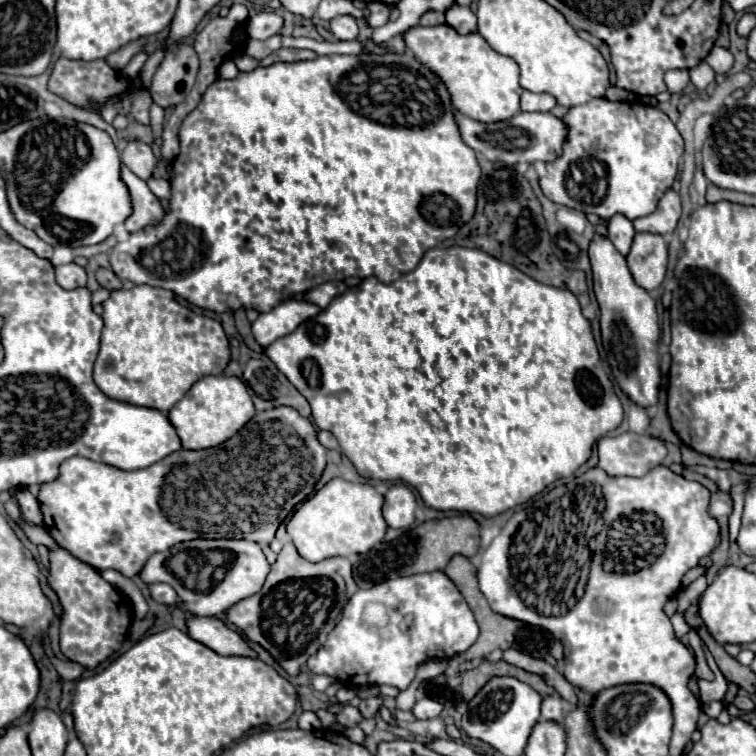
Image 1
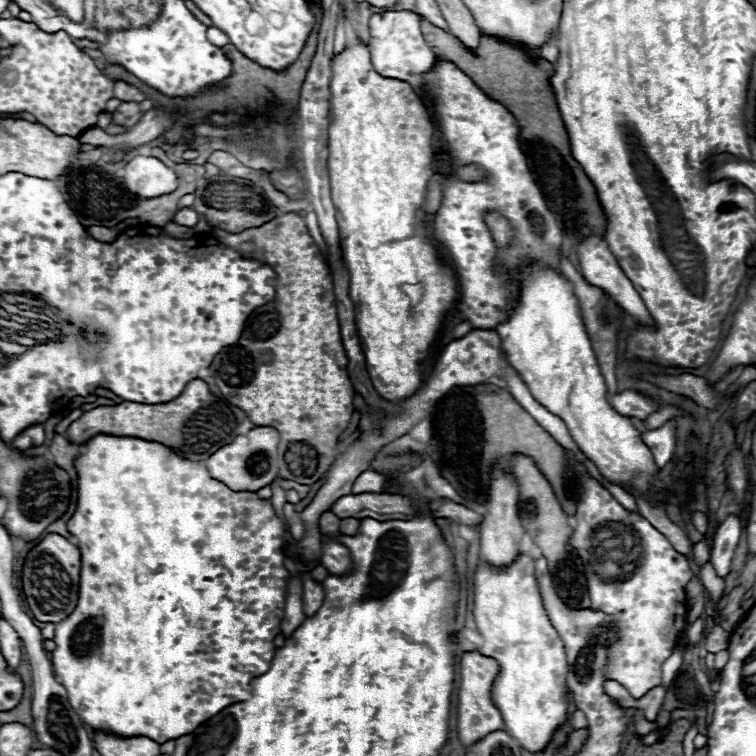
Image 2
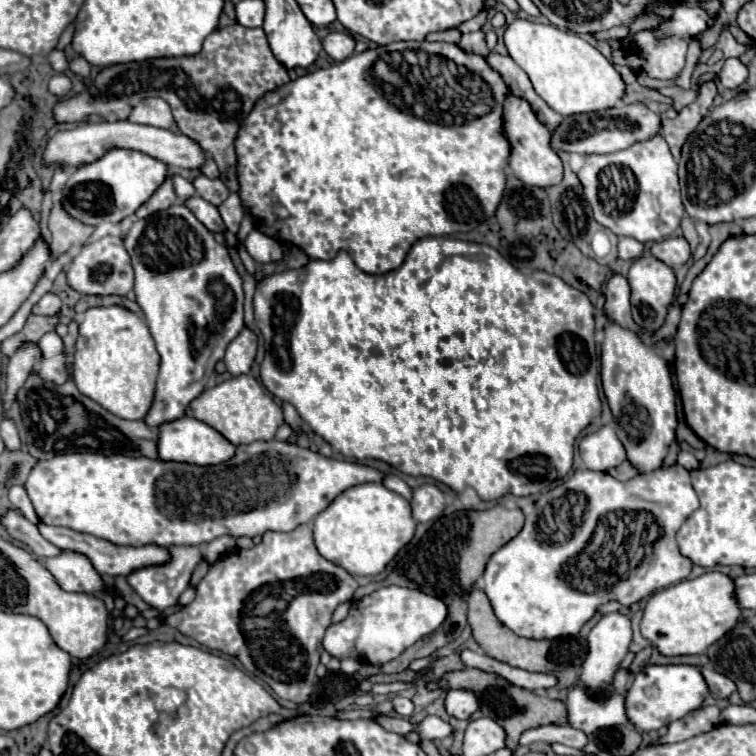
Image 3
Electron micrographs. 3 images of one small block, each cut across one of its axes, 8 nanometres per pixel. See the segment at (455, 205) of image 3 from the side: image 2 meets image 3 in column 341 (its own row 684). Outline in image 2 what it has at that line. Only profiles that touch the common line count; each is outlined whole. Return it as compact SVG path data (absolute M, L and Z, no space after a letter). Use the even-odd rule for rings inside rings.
M96 434L84 446L82 454L74 460L78 474L78 502L72 518L66 522L68 532L78 538L78 550L82 556L80 568L80 596L76 610L56 624L56 650L52 652L54 672L58 682L68 690L68 702L76 714L90 728L104 728L118 736L146 736L158 744L176 740L194 732L202 722L216 716L230 704L250 698L250 682L268 672L274 654L274 638L280 634L280 620L284 618L284 602L288 590L288 570L284 564L284 524L276 516L270 500L262 500L256 492L236 492L226 484L210 478L208 470L200 462L188 462L180 458L172 448L146 442L140 438L124 438L112 434Z

